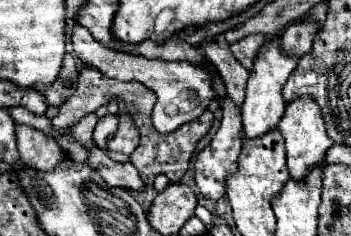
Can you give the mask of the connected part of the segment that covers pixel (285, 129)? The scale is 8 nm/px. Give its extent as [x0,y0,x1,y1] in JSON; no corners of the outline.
[279,98,333,180]

